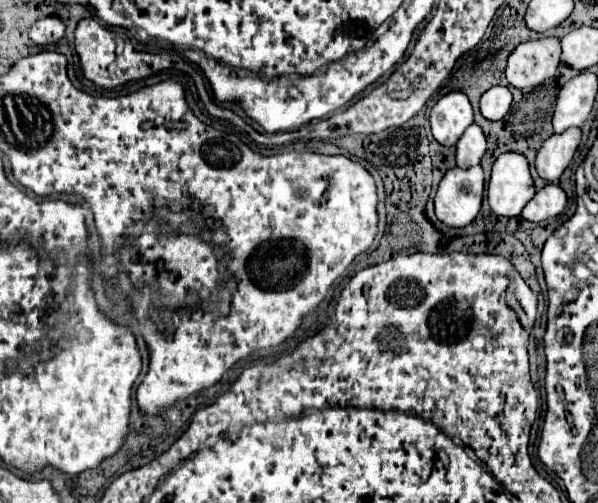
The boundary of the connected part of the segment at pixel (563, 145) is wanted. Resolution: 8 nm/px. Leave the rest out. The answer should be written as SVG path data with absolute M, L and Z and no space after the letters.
M572 127L560 135L548 137L536 155L536 173L546 181L556 181L572 161L580 145L580 129Z

